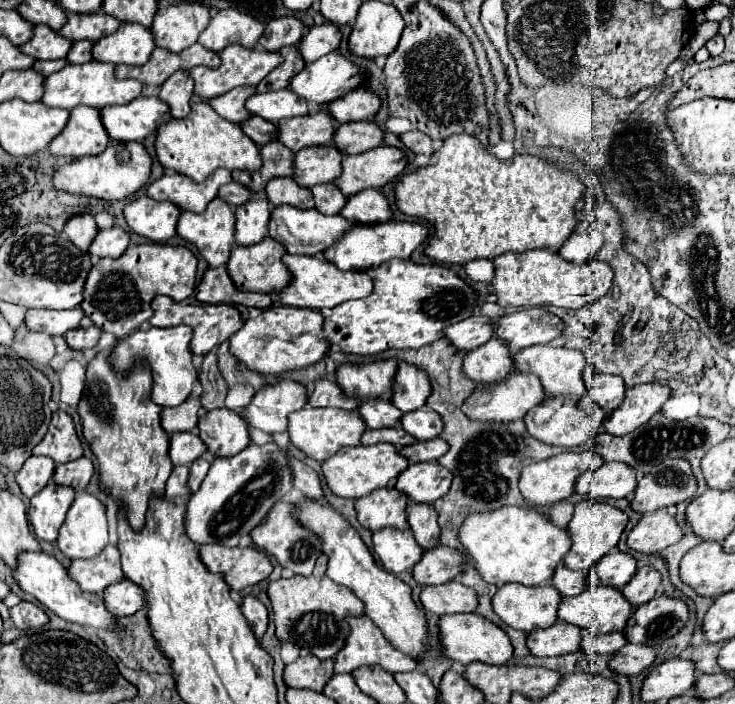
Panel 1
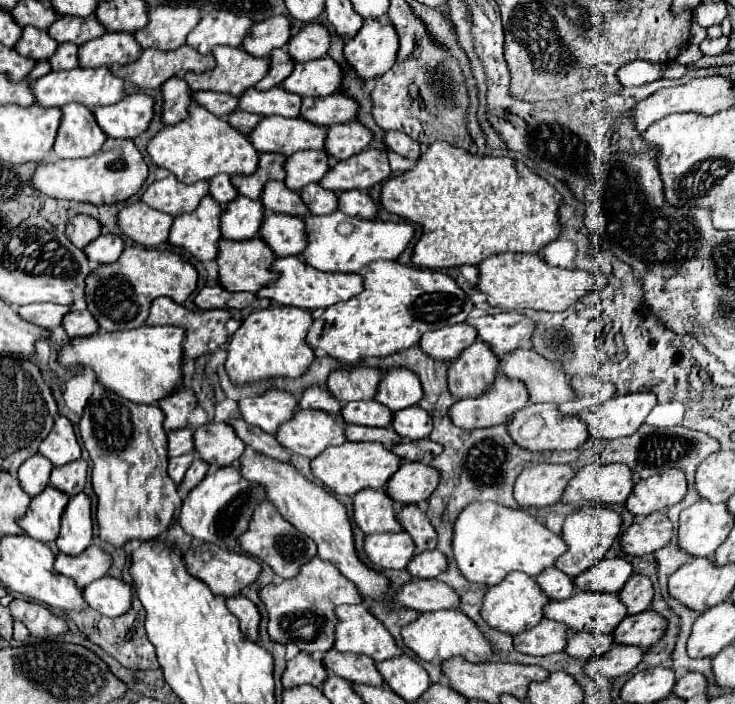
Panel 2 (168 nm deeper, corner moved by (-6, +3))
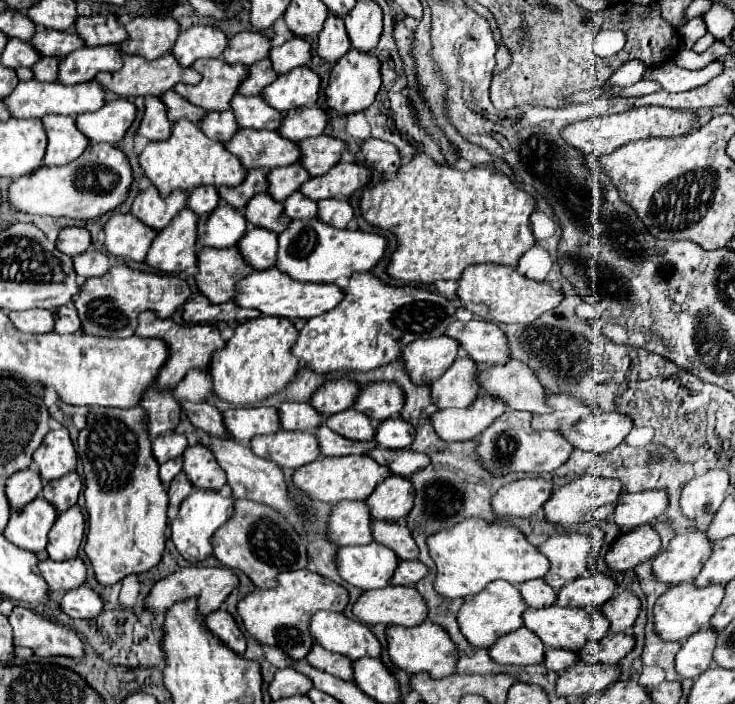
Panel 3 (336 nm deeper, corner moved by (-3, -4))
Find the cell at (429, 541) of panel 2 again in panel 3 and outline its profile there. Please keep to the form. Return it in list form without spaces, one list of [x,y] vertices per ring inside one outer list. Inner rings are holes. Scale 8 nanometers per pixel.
[[[372,522],[372,536],[374,542],[394,550],[400,560],[418,558],[416,542],[412,540],[412,534],[408,532],[408,526],[404,522]]]

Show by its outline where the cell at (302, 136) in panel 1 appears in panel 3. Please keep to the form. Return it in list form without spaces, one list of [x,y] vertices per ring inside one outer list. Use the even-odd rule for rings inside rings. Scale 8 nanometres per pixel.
[[[238,130],[224,146],[240,160],[244,170],[272,170],[290,166],[300,158],[300,150],[294,142],[268,130]]]

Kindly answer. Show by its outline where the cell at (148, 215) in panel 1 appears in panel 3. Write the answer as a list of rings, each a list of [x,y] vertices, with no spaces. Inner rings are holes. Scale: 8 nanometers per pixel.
[[[114,214],[104,226],[104,234],[104,246],[108,254],[134,262],[144,262],[156,230],[146,228],[132,214]]]

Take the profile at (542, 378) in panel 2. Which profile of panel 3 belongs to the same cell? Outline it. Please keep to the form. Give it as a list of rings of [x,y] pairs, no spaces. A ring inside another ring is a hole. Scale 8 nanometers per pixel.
[[[508,360],[506,364],[498,364],[492,368],[486,368],[482,372],[478,372],[476,382],[482,390],[486,390],[488,396],[502,400],[504,404],[508,404],[512,410],[526,410],[530,414],[544,414],[550,408],[544,404],[544,388],[540,384],[540,380],[536,380],[536,374],[520,360]]]

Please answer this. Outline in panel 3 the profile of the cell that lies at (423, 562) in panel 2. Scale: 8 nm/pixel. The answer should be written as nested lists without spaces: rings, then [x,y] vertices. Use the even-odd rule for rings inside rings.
[[[402,560],[398,564],[398,568],[394,570],[392,582],[396,586],[414,586],[420,578],[424,578],[428,574],[428,568],[420,562],[420,560]]]

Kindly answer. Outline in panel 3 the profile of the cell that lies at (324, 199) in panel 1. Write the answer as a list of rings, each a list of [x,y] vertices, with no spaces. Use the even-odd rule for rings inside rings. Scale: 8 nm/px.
[[[294,192],[284,200],[284,212],[296,220],[296,218],[314,218],[316,216],[316,202],[306,200],[302,192]]]

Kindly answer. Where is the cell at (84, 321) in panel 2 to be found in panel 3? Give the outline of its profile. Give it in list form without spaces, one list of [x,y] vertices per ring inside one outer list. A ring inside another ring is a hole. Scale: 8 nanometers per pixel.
[[[60,306],[56,308],[56,326],[54,332],[58,334],[74,334],[80,330],[80,318],[74,306]]]

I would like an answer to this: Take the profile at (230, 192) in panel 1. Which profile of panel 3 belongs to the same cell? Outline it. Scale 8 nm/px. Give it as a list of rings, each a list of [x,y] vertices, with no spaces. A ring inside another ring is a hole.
[[[198,186],[192,192],[188,192],[188,202],[186,208],[190,208],[194,214],[204,216],[208,212],[212,212],[220,202],[220,196],[216,192],[216,188],[212,186]]]

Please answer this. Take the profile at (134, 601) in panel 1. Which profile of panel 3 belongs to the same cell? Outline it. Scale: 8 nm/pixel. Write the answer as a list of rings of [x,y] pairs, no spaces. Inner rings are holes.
[[[88,586],[72,588],[60,600],[62,612],[70,618],[96,618],[102,612],[102,606],[102,598]]]

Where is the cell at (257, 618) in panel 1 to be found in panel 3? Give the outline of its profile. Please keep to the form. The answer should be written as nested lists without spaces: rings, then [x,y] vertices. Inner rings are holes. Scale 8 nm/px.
[[[216,610],[212,614],[208,614],[204,618],[204,626],[230,650],[234,650],[236,654],[244,654],[246,650],[246,640],[240,632],[240,628],[236,626],[234,618],[226,612],[226,610]]]

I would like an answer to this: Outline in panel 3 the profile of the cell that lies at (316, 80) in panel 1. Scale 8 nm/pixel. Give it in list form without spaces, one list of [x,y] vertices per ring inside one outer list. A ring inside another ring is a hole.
[[[302,66],[288,74],[278,76],[272,84],[268,84],[260,92],[260,96],[268,106],[280,112],[288,112],[292,108],[314,106],[318,90],[320,90],[320,78],[310,68]]]

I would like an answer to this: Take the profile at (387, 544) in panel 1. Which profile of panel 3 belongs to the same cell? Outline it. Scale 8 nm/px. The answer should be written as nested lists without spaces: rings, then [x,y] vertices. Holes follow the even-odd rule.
[[[376,542],[366,546],[344,546],[336,552],[336,570],[340,578],[360,590],[388,586],[396,566],[396,556]]]

